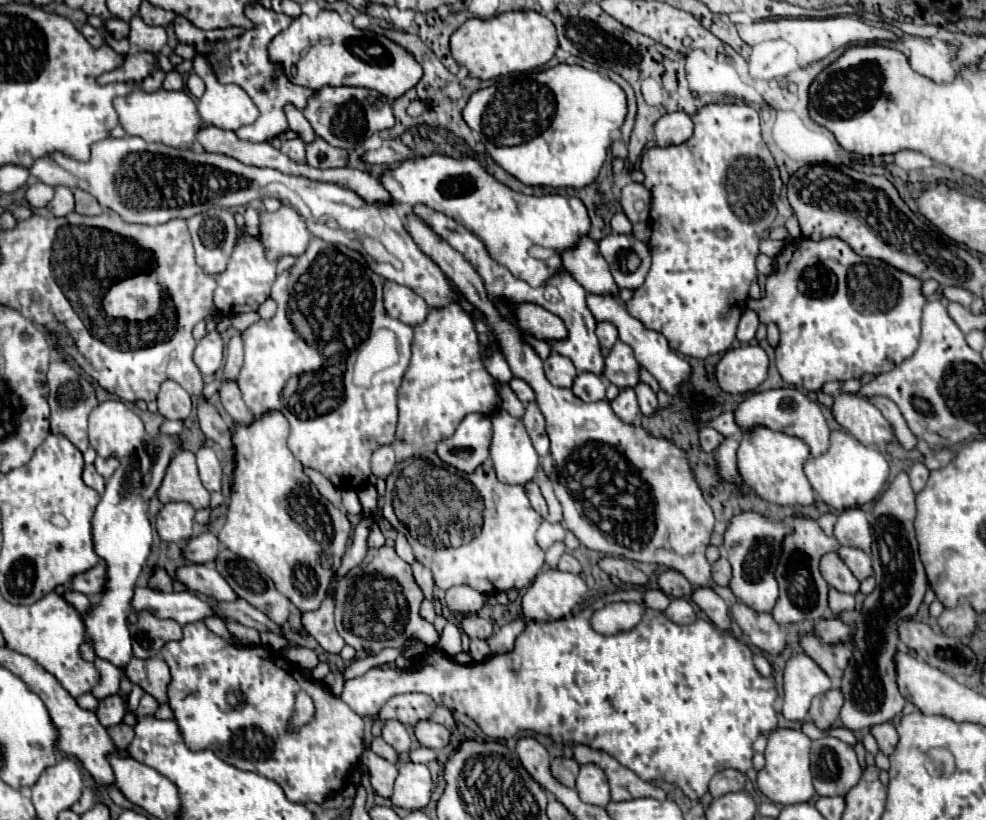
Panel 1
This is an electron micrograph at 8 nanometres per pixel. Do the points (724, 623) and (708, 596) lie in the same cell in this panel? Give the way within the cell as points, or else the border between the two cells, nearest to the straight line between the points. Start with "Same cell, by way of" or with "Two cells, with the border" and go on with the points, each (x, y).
Same cell, by way of (722, 611)

